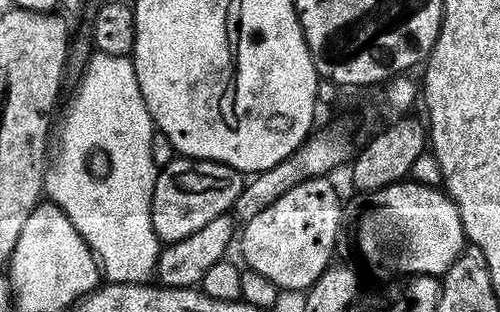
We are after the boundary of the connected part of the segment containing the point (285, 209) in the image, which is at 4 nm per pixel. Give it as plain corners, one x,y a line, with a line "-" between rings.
331,177
311,178
298,183
290,192
278,196
270,208
258,212
254,220
243,223
238,234
240,254
244,257
243,265
254,272
262,272
281,291
288,290
307,291
314,285
333,261
332,253
336,250
336,237
340,234
340,194
331,182

